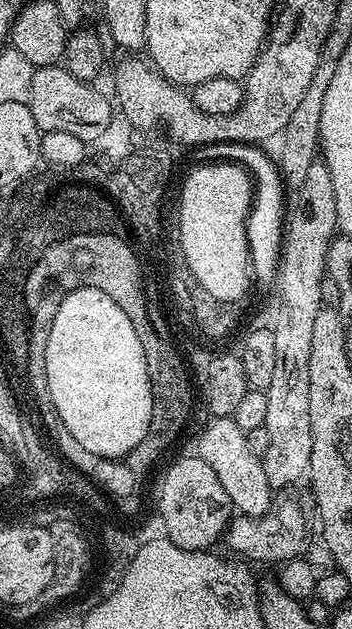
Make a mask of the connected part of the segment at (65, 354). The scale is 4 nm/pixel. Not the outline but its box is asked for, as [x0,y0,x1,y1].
[41,287,155,458]

